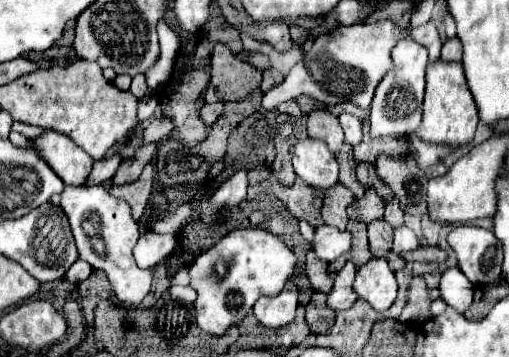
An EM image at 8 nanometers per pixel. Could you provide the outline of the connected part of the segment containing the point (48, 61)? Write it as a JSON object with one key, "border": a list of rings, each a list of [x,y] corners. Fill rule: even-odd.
{"border":[[[70,21],[66,25],[66,31],[64,31],[62,39],[54,47],[50,47],[44,53],[32,53],[34,57],[30,57],[30,59],[36,61],[38,65],[66,65],[66,63],[74,63],[78,59],[78,55],[72,49],[72,39],[74,39],[74,21]]]}

